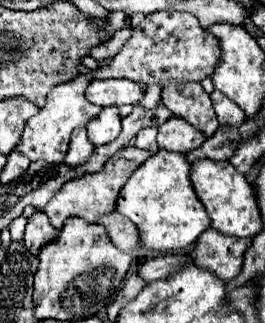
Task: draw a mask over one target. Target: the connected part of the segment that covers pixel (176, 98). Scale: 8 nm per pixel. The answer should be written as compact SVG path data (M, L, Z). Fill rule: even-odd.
M168 83L168 87L162 89L162 99L172 115L186 119L206 137L218 129L210 95L200 83L184 83L184 87L172 87L172 83Z

